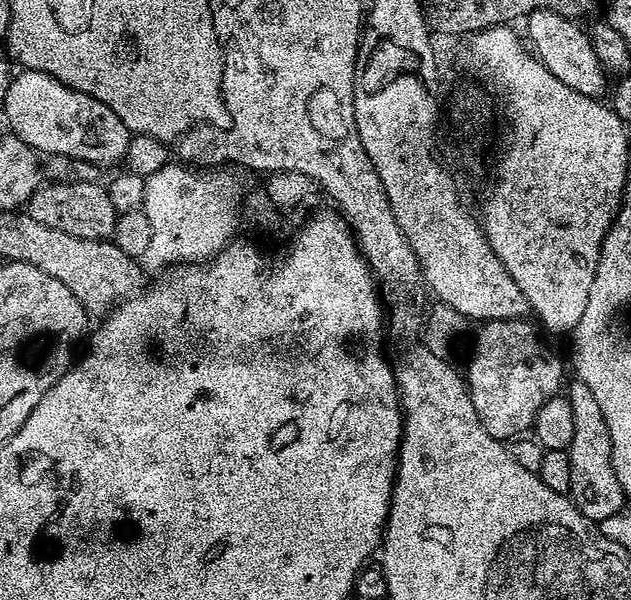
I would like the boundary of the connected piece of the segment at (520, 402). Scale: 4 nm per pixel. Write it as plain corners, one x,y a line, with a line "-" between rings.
527,318
486,321
475,344
475,357
467,372
465,368
467,387
479,424
489,430
493,438
504,442
522,437
526,433
523,431
534,425
537,410
541,410
564,383
562,362
547,353
542,338
535,333
536,325
532,324

